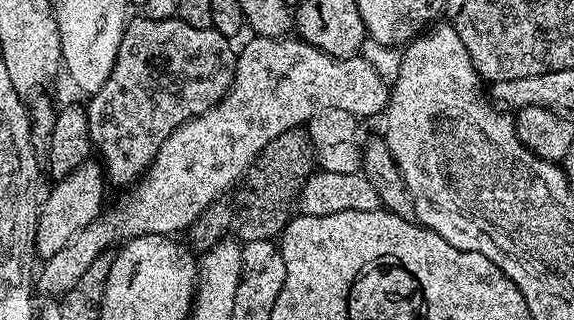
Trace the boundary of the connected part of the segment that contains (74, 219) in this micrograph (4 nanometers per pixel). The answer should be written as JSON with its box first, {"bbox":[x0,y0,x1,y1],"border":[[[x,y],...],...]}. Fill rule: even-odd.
{"bbox":[35,160,107,260],"border":[[[86,160],[65,178],[56,179],[52,185],[37,212],[35,254],[41,260],[55,256],[55,252],[59,252],[59,248],[63,248],[63,244],[70,242],[80,230],[87,228],[87,224],[91,224],[106,205],[107,179],[100,161]]]}

